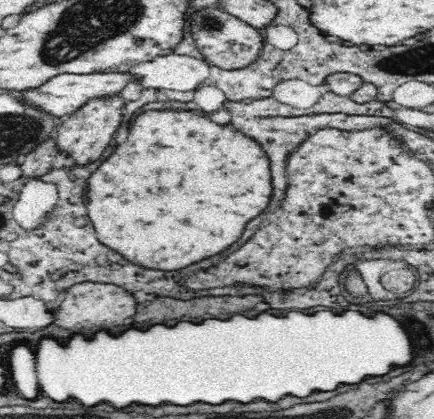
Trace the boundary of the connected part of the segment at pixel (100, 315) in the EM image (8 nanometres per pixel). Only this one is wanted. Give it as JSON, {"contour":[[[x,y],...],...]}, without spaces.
{"contour":[[[84,281],[66,290],[66,297],[56,311],[53,323],[72,331],[84,331],[84,329],[98,331],[98,329],[108,329],[110,325],[120,325],[124,319],[136,313],[136,307],[136,300],[128,290],[112,283]]]}

